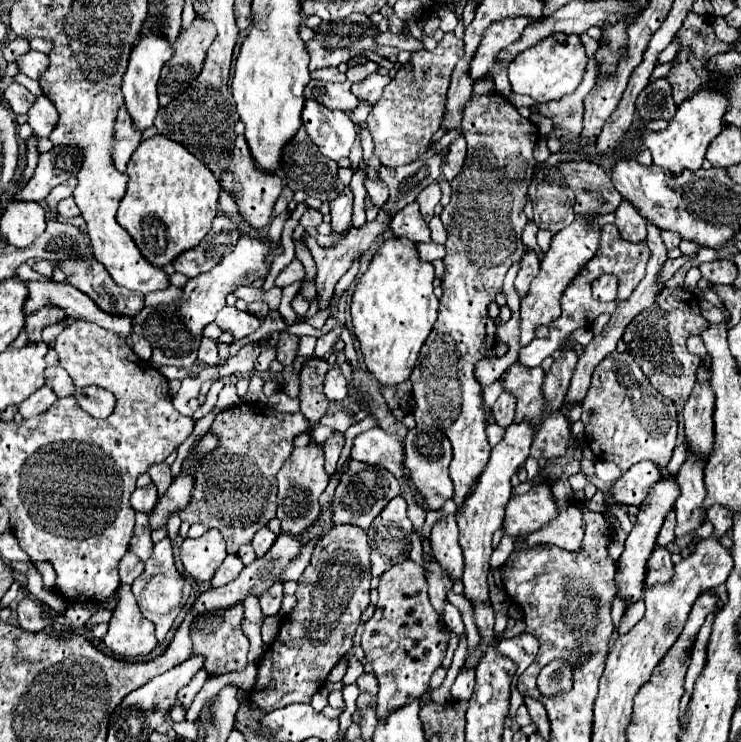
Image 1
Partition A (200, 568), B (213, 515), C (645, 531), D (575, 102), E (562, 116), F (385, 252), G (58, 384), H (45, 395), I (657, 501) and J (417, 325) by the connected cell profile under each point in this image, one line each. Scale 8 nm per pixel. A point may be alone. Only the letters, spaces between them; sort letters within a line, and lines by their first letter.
A
B
C I
D E
F J
G
H

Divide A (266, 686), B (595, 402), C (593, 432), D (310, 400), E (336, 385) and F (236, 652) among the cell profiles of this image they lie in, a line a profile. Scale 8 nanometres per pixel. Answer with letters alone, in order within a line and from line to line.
A
B C
D
E
F

